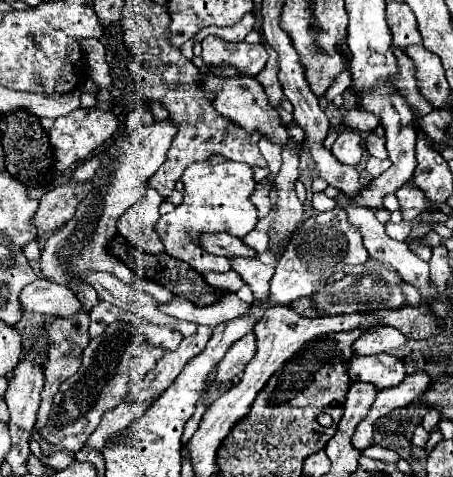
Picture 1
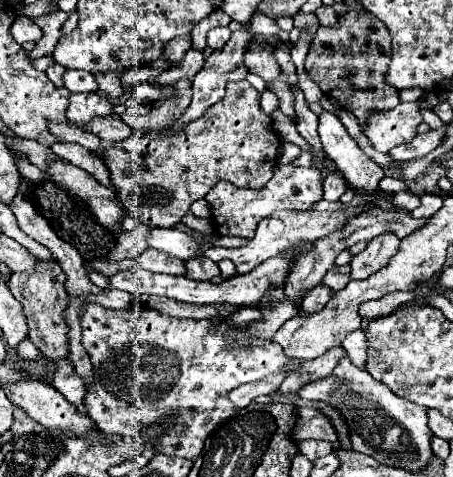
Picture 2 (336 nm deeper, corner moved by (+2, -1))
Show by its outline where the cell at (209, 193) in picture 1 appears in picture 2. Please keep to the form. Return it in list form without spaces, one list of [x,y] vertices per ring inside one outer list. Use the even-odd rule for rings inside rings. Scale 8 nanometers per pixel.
[[[186,260],[186,276],[194,280],[212,280],[214,276],[220,276],[218,264],[212,260]]]

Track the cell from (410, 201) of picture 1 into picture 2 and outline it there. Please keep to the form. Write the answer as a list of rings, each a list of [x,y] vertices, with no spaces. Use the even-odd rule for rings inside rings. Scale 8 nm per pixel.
[[[384,234],[384,236],[378,236],[378,238],[370,240],[366,250],[352,258],[350,278],[352,280],[362,280],[362,278],[368,278],[370,274],[378,272],[396,254],[398,246],[400,246],[400,240],[394,234]]]

